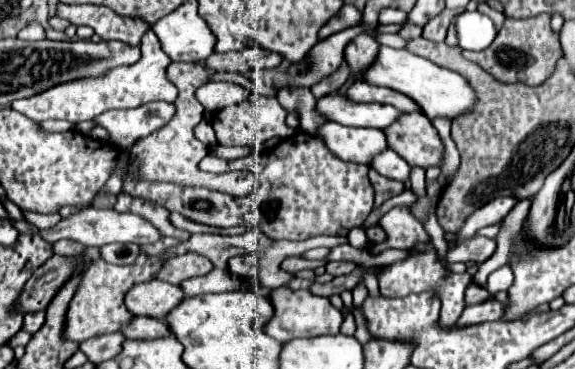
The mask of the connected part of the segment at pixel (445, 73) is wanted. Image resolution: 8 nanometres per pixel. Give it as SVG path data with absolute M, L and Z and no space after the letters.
M381 47L379 49L379 59L375 67L371 67L371 73L363 77L367 83L375 83L379 87L389 87L393 91L399 91L407 97L411 97L421 111L429 119L445 117L445 119L455 119L459 115L471 113L477 105L477 95L467 79L463 79L459 73L443 69L429 59L417 57L409 53L407 49L391 49L391 47Z

